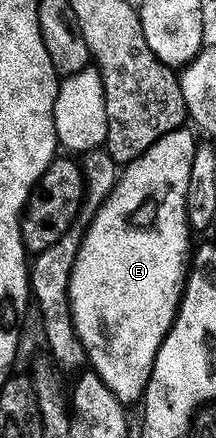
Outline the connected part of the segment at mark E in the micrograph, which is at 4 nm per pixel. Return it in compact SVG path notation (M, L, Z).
M182 127L176 132L166 133L164 137L150 146L145 153L142 153L136 161L123 169L122 175L116 181L116 188L110 194L107 202L101 206L100 212L96 215L93 224L89 226L85 234L80 253L74 262L72 277L70 278L68 301L72 307L72 321L76 327L78 338L84 347L87 363L90 365L90 368L92 364L91 371L100 377L102 383L125 406L131 406L131 404L139 405L143 401L144 393L148 390L148 383L154 370L154 362L158 358L160 347L163 346L165 338L168 337L170 330L174 326L176 315L180 313L180 300L184 297L184 286L188 283L190 253L194 248L194 243L192 244L194 232L188 225L187 195L190 193L192 160L195 158L198 149L198 143L196 143L197 133L188 131L187 127Z

